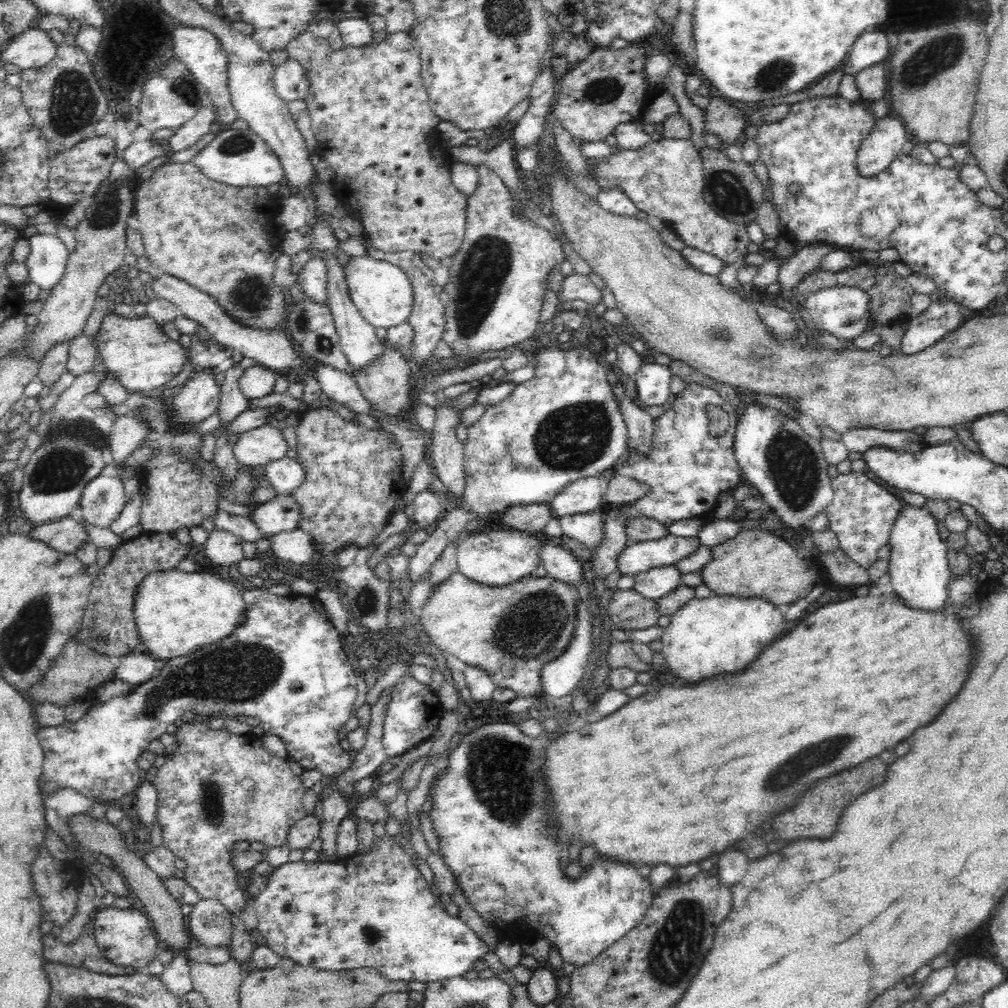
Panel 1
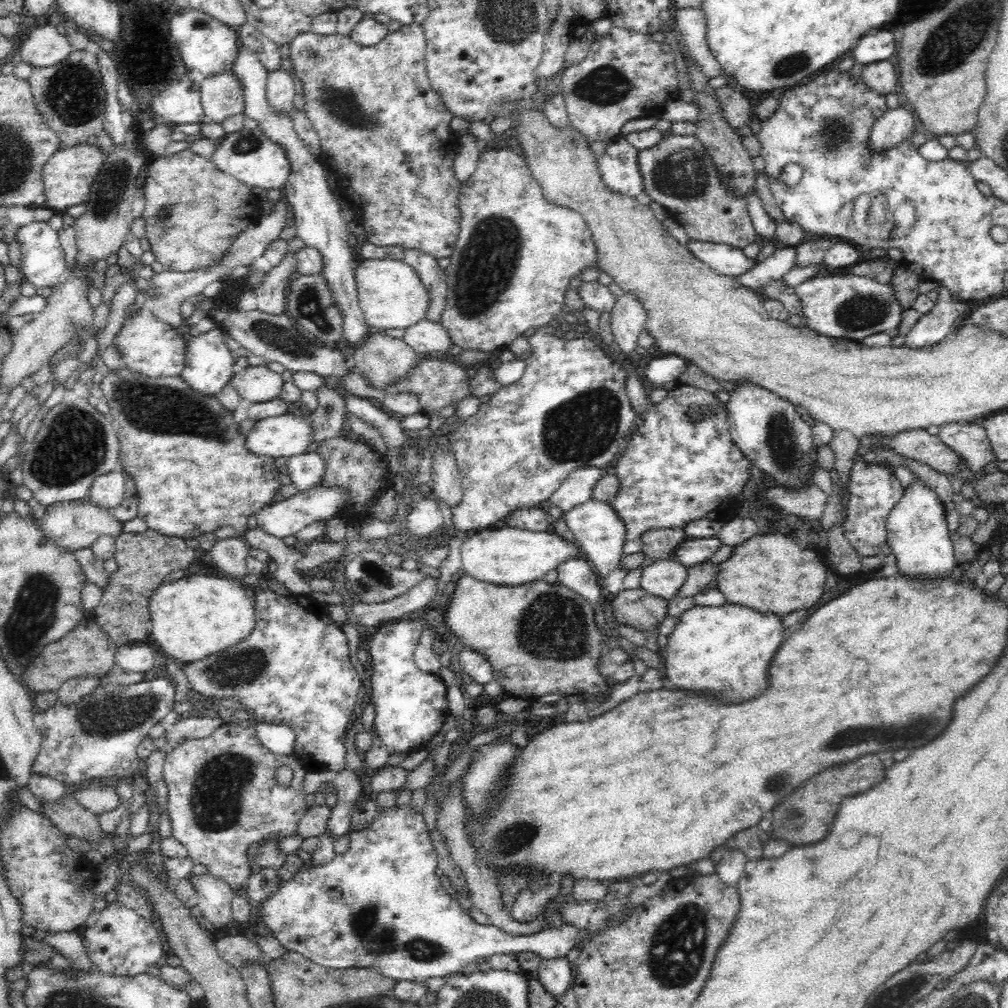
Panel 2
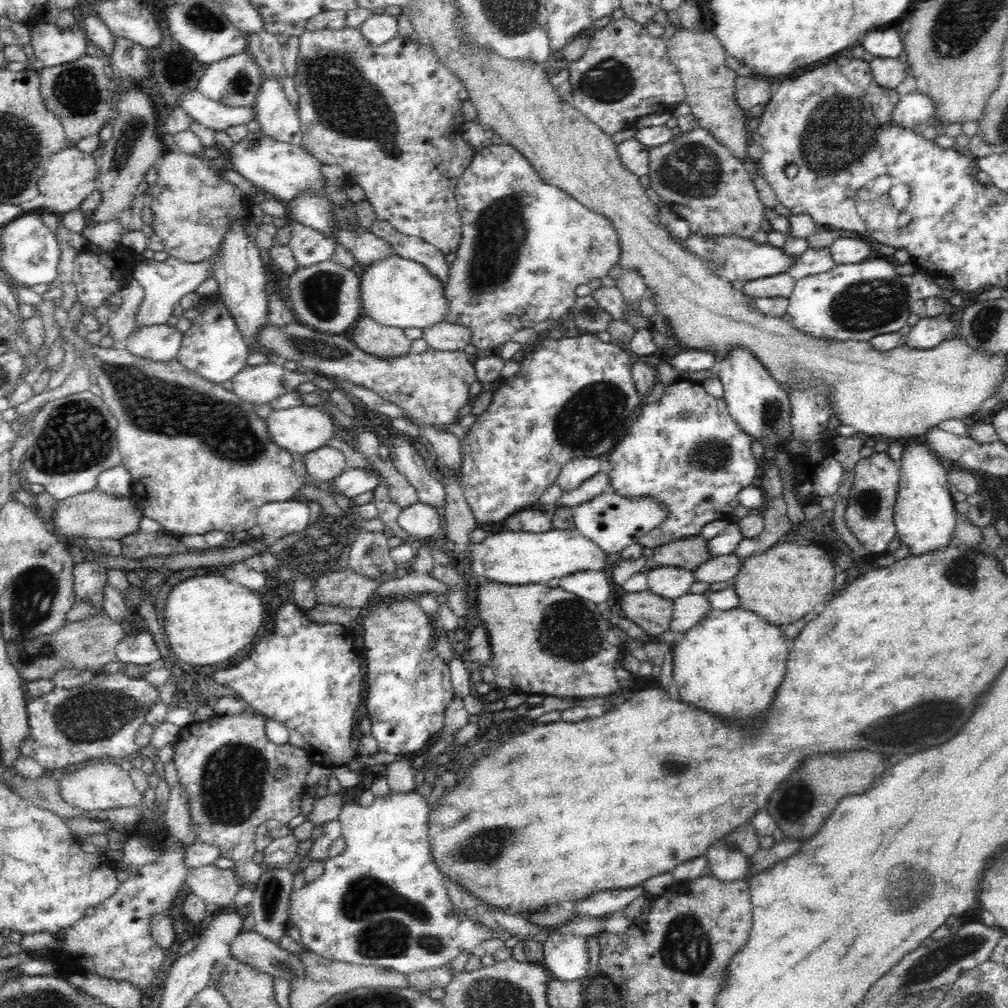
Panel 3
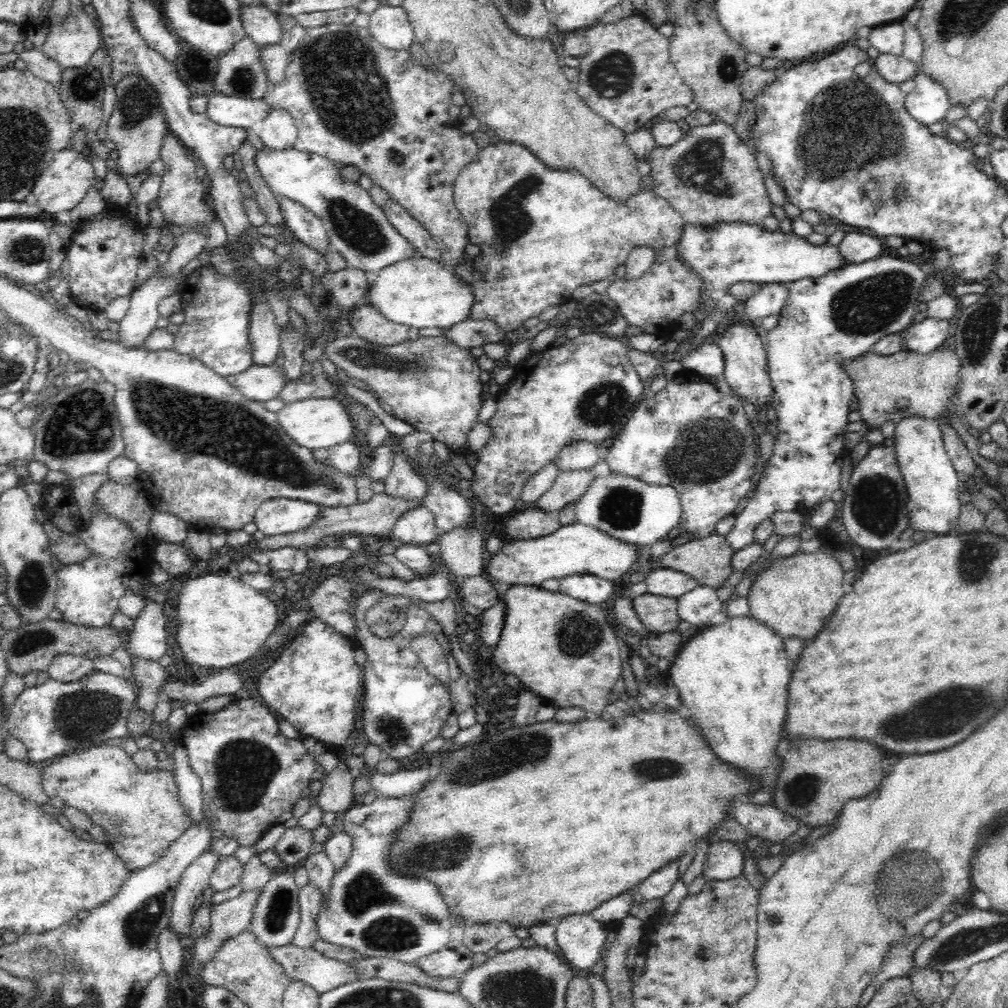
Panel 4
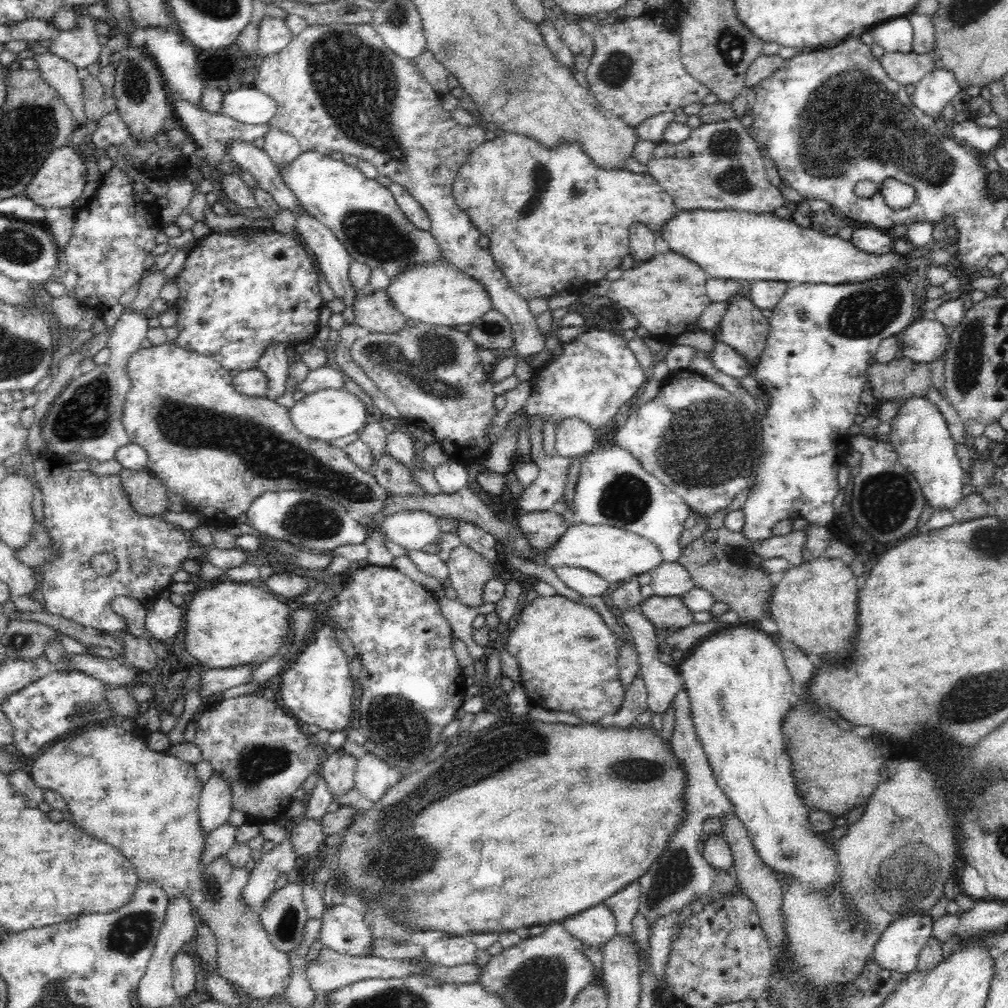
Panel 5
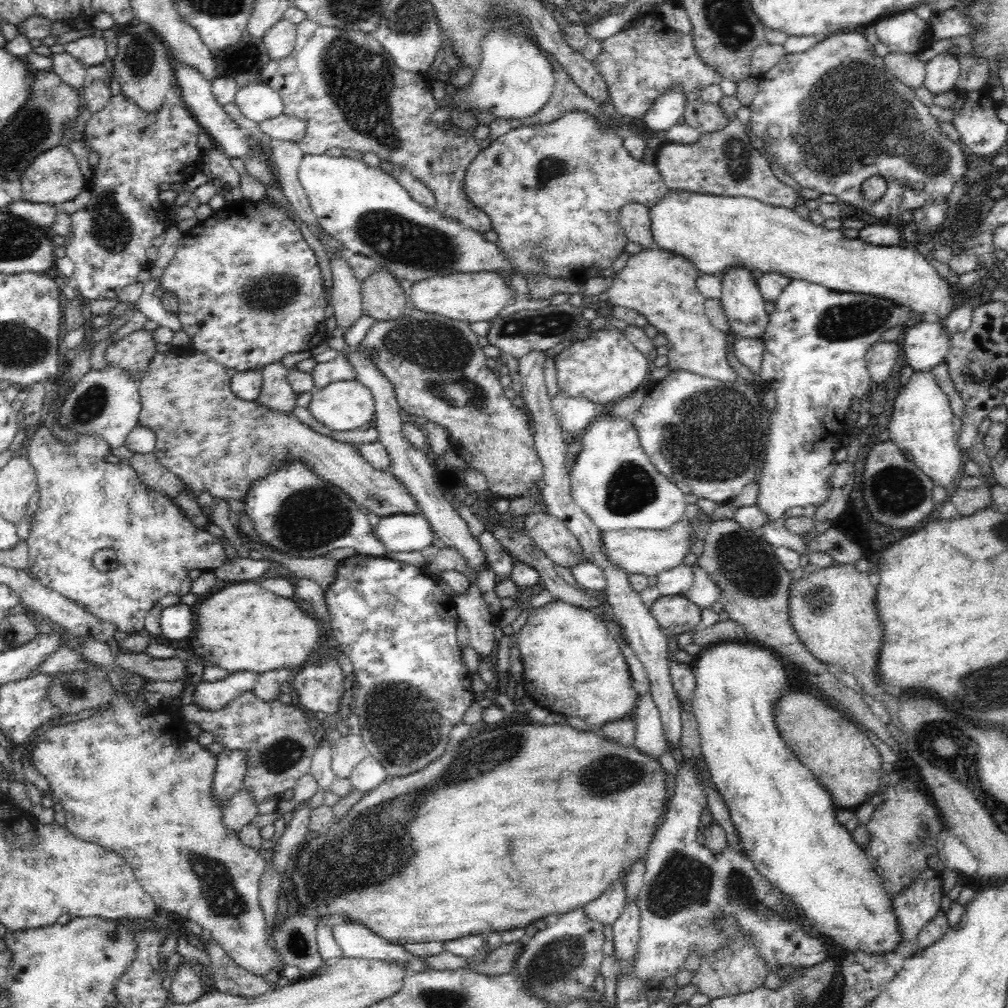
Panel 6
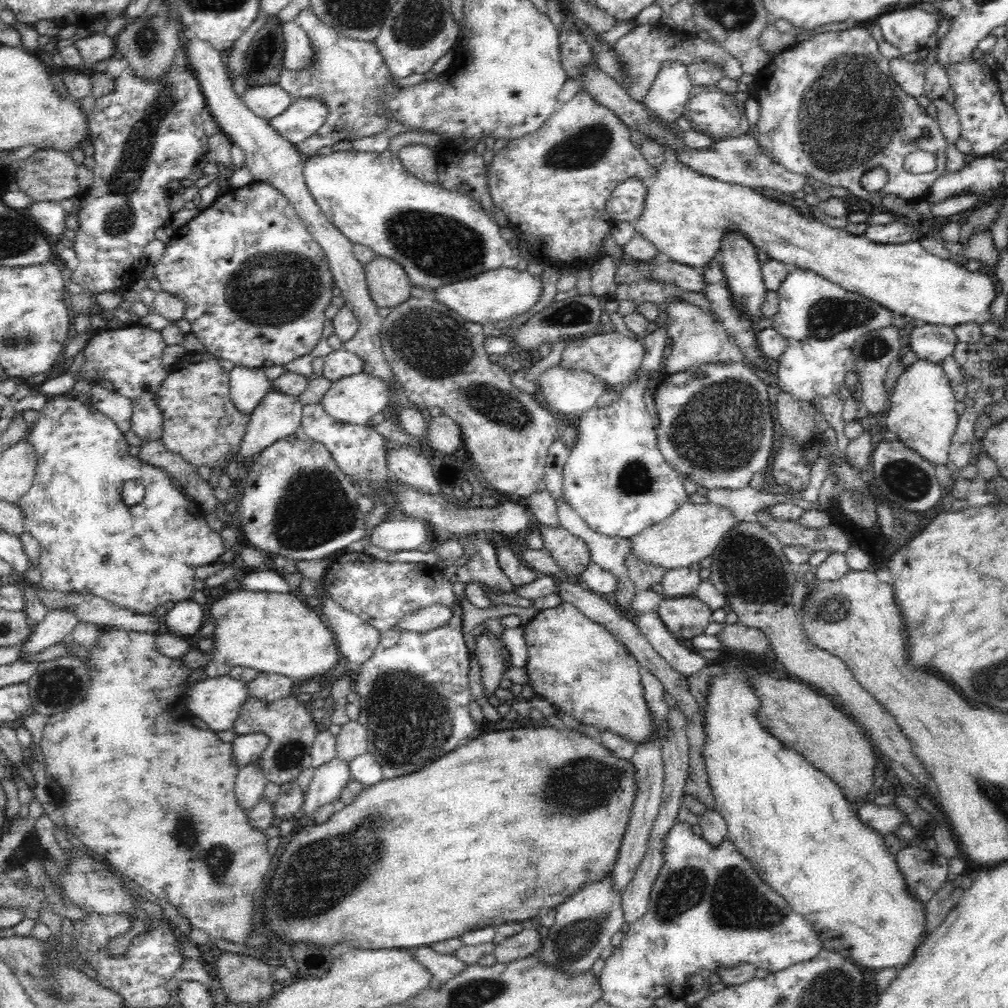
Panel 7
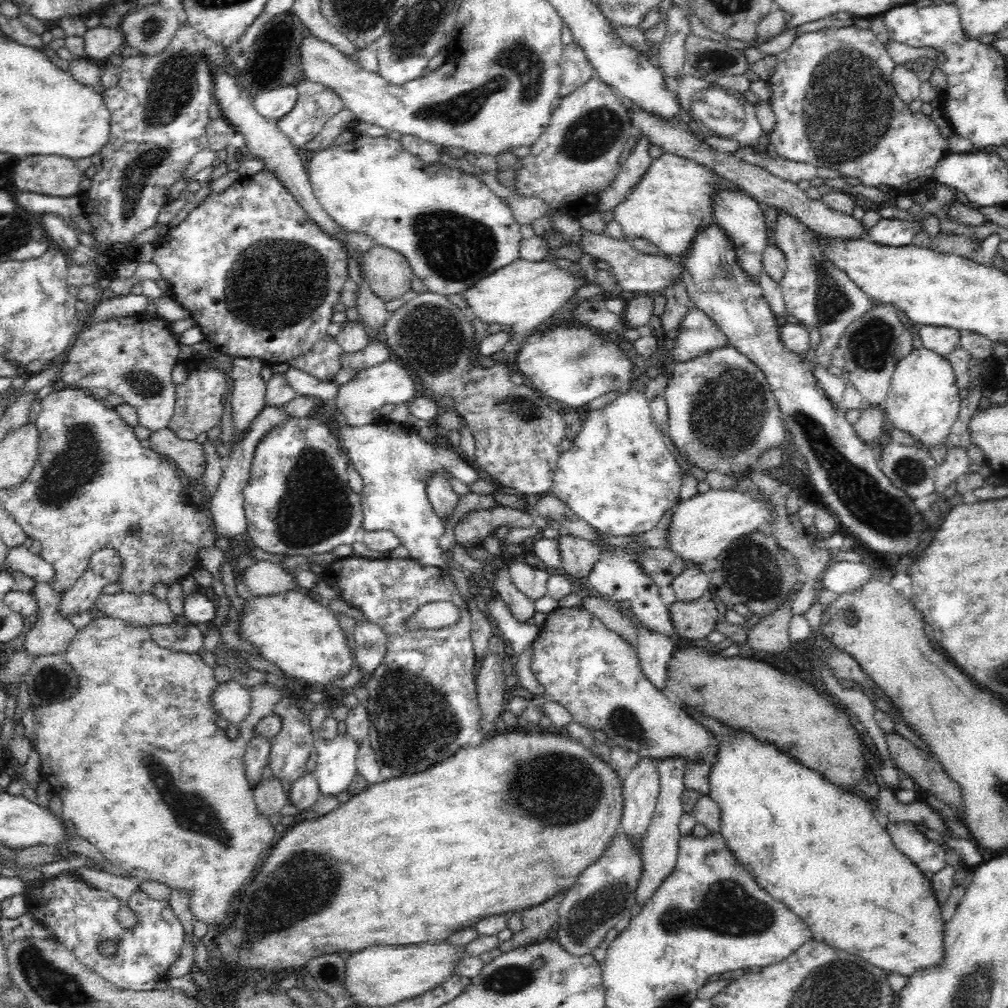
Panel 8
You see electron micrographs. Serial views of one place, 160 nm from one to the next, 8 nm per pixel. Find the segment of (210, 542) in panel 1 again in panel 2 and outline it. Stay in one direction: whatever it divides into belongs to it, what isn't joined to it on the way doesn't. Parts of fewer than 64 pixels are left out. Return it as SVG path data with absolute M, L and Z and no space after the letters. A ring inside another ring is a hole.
M245 535L241 537L216 539L209 550L213 564L222 575L242 582L248 582L247 558L249 557Z

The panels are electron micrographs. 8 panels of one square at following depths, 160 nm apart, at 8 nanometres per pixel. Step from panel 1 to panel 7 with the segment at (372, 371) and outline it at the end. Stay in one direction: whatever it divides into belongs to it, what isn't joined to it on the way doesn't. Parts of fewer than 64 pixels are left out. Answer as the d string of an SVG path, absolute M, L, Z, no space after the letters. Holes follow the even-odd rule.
M376 256L364 266L370 298L377 308L390 308L410 298L411 280L407 272L393 260Z

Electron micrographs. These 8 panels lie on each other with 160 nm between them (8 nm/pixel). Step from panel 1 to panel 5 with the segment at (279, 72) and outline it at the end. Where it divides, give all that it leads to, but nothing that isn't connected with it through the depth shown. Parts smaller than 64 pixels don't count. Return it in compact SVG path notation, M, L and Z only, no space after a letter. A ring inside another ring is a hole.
M270 126L262 138L265 138L262 148L270 155L278 170L286 168L302 152L298 139L278 128Z

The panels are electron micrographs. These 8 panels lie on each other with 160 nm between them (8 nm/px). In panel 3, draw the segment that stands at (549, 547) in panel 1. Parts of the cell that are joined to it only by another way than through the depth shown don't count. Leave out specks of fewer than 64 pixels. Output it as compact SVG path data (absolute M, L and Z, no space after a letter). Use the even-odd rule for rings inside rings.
M585 570L573 572L559 580L559 586L564 590L585 598L596 605L605 602L610 594L610 582L603 572Z

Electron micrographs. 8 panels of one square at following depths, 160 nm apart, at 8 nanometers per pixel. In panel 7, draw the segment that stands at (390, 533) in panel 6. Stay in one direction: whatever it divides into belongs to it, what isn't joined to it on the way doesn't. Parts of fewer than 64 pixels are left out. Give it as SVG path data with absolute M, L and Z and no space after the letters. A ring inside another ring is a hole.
M390 518L375 526L371 534L371 544L390 552L416 550L428 539L428 527L424 521L410 518Z

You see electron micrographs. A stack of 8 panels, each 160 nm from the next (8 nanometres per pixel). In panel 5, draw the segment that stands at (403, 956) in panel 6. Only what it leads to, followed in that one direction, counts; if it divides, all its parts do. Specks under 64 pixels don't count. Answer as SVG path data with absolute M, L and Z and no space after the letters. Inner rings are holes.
M343 905L325 906L321 918L321 943L340 954L368 957L371 956L373 945L370 921L364 920L364 912L345 909Z

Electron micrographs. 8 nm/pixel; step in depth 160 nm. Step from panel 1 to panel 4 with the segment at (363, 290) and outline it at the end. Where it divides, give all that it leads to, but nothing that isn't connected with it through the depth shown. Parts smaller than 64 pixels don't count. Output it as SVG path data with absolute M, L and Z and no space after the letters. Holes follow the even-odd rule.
M414 256L379 270L371 280L366 301L390 322L447 329L469 318L473 294L470 285L446 270L442 261Z

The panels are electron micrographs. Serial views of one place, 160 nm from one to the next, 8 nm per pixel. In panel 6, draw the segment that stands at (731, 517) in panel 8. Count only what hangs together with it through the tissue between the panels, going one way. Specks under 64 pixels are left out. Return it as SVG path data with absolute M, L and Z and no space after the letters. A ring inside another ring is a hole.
M684 518L681 522L668 530L617 530L601 532L602 548L610 564L628 574L642 574L657 576L662 571L670 570L682 564L684 557L691 553L689 542L692 532L701 525L699 520L690 521Z

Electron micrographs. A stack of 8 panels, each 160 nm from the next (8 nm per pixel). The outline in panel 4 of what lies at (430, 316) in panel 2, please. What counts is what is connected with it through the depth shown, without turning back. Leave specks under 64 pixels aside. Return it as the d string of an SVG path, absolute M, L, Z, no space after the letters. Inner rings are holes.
M394 200L383 206L388 222L414 247L416 257L443 261L439 244L423 226Z

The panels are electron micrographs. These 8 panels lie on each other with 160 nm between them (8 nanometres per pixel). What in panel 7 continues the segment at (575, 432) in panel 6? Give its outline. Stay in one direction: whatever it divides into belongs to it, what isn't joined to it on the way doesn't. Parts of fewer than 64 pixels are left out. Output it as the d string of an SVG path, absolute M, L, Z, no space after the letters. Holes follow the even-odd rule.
M556 364L538 375L537 380L550 410L564 416L580 416L597 407L597 400L608 389L598 376L586 371L570 371Z

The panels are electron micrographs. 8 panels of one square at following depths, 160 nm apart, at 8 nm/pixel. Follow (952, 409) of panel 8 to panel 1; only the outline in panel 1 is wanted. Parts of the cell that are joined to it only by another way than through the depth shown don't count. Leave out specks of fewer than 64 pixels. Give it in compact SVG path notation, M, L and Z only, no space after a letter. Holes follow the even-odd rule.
M907 504L890 530L891 555L887 573L893 593L916 610L942 610L949 600L948 584L952 581L947 559L949 549L940 537L937 522L925 507Z

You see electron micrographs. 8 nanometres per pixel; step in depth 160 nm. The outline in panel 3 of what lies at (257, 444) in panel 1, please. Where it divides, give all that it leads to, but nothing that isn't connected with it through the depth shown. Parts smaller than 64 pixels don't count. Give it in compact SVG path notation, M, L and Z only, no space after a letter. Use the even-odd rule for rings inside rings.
M301 406L291 407L287 410L273 411L266 418L268 435L278 447L290 453L306 455L318 448L327 446L328 441L335 436L334 420L330 416L331 408L328 406Z

